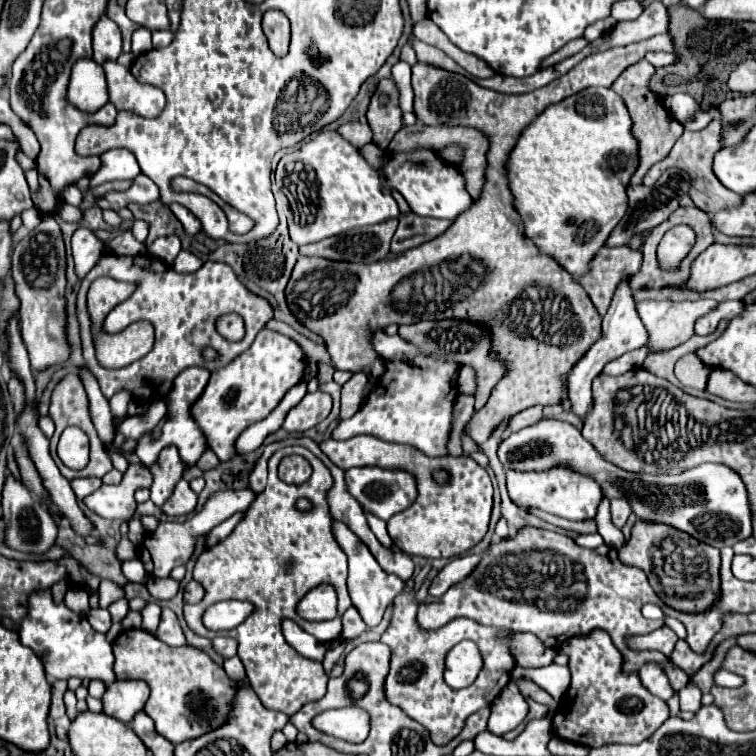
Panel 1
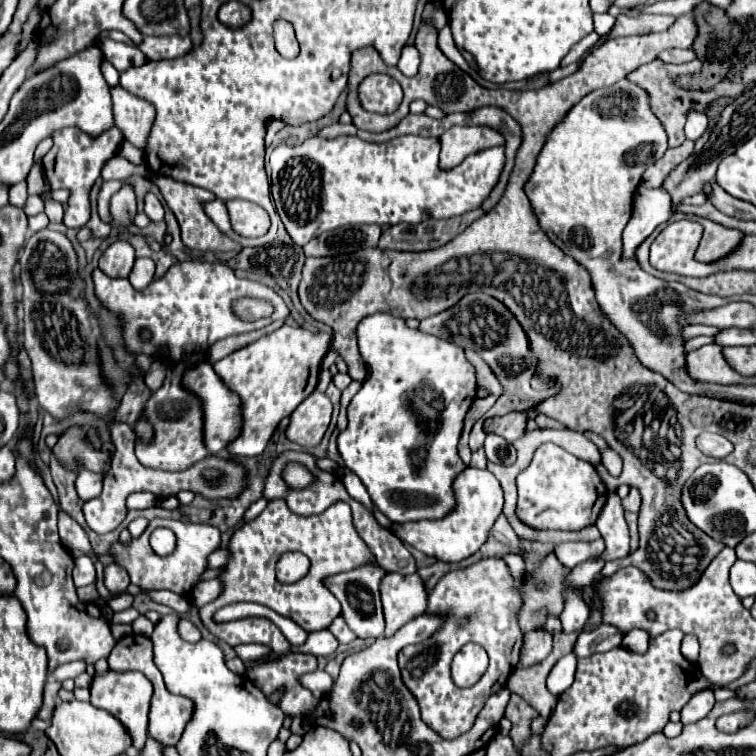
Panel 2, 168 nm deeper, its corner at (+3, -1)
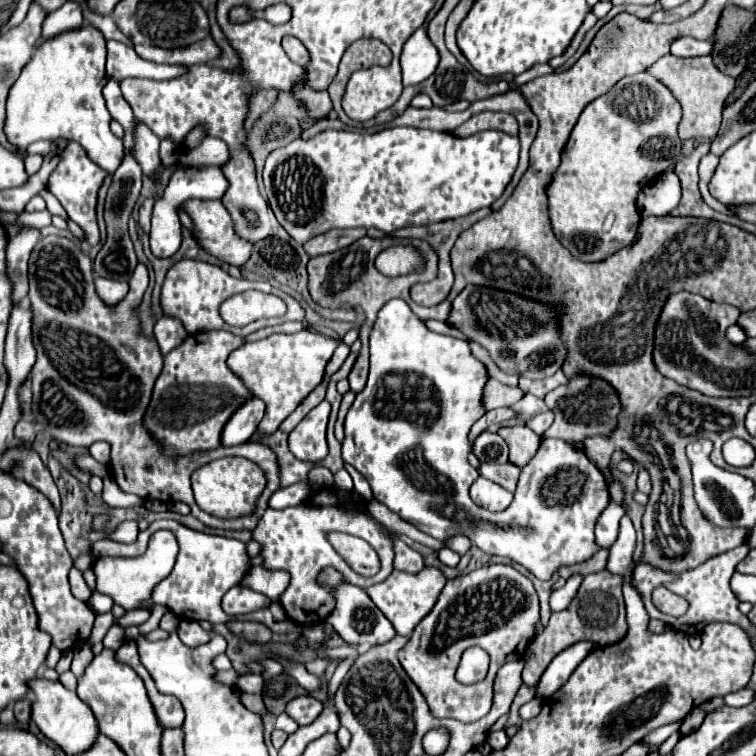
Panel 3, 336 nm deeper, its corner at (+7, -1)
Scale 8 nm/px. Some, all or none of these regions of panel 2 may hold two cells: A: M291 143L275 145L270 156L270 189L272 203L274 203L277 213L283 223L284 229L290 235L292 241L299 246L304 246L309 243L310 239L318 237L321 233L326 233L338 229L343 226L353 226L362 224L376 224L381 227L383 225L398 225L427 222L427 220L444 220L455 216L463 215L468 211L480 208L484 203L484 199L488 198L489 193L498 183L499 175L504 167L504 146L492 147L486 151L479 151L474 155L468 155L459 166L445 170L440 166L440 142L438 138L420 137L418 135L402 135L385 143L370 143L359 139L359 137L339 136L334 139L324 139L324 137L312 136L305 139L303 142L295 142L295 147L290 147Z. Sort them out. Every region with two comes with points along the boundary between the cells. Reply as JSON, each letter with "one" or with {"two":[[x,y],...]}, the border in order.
{"A":"one"}

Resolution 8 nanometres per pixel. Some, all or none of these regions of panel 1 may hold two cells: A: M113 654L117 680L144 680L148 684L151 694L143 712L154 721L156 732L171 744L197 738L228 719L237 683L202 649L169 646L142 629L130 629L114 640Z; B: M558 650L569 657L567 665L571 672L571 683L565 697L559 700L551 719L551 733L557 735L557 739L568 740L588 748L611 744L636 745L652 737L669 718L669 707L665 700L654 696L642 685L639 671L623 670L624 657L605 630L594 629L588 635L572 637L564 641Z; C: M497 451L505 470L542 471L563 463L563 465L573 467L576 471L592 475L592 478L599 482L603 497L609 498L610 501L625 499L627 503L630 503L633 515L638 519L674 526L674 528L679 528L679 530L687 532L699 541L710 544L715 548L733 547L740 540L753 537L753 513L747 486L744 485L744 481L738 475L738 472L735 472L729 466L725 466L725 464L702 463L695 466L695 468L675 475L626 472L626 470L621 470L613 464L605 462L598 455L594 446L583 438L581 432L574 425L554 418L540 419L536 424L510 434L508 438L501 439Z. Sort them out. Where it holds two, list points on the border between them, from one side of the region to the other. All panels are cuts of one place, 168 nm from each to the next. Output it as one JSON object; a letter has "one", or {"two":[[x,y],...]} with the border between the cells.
{"A":"one","B":"one","C":"one"}

